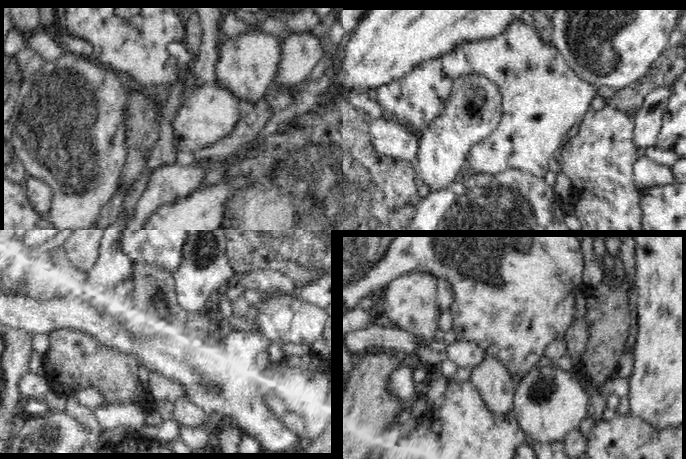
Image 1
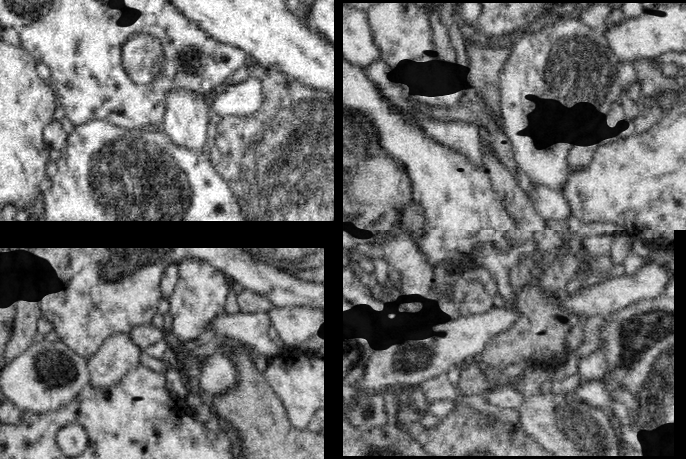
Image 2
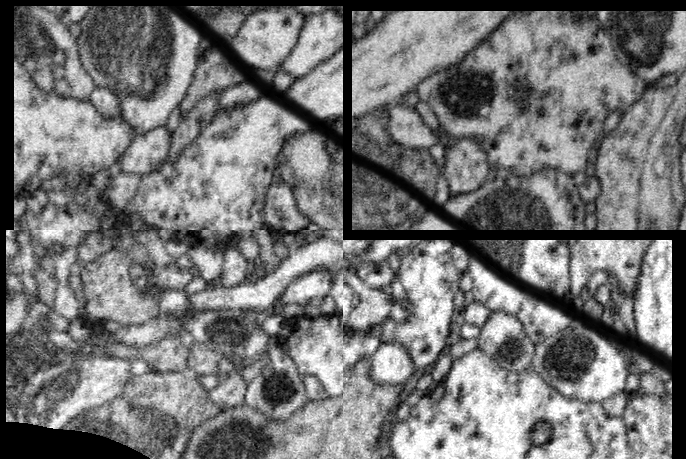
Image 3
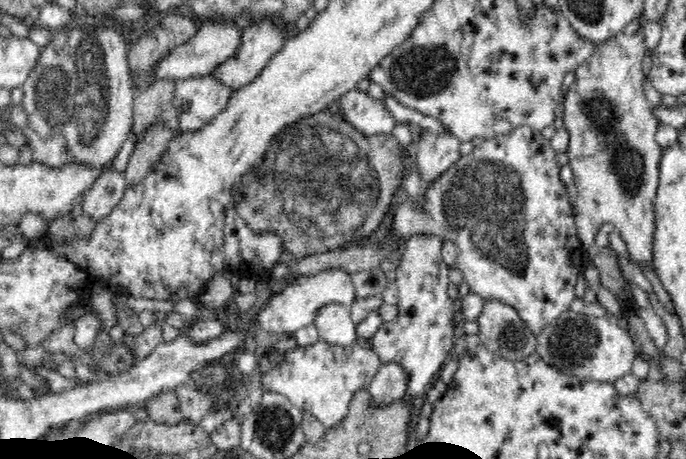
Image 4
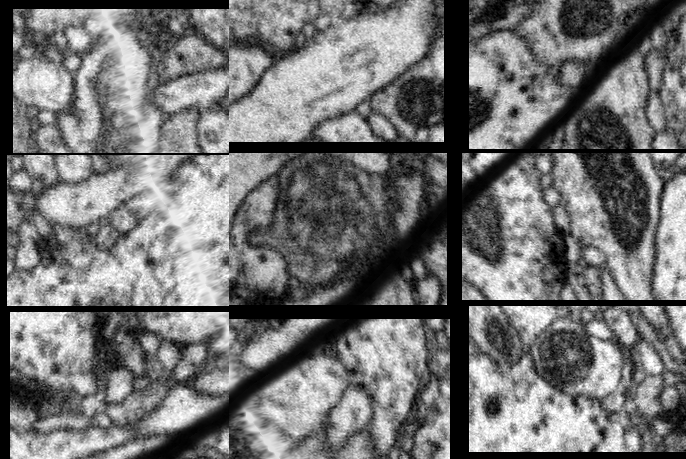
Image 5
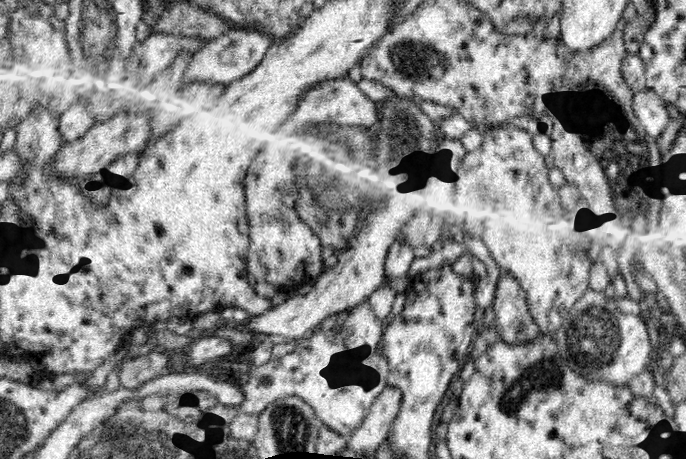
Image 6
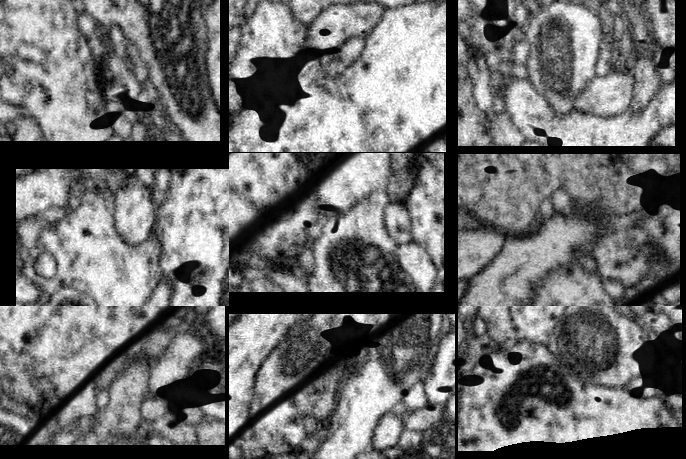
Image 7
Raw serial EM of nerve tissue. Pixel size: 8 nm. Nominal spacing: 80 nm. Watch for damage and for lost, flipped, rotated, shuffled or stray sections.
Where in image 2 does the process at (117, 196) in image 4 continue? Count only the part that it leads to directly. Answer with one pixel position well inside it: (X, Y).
(548, 202)

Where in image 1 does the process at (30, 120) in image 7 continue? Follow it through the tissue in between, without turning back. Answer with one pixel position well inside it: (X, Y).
(497, 386)

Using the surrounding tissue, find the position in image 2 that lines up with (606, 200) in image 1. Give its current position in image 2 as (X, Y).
(7, 147)

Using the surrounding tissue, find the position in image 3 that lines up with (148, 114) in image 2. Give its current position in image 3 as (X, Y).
(506, 156)

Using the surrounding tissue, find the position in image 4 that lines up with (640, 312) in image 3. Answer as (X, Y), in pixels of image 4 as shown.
(654, 254)

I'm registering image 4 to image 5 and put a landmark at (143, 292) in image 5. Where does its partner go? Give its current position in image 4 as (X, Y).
(126, 265)

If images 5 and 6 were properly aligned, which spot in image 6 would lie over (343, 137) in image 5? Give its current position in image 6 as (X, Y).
(342, 104)

